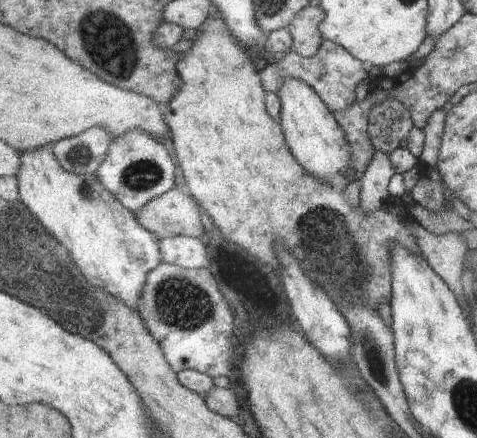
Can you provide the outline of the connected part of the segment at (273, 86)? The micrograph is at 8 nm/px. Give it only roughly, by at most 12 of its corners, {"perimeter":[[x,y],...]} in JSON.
{"perimeter":[[324,39],[258,72],[263,90],[307,82],[334,113],[351,108],[368,65]]}

